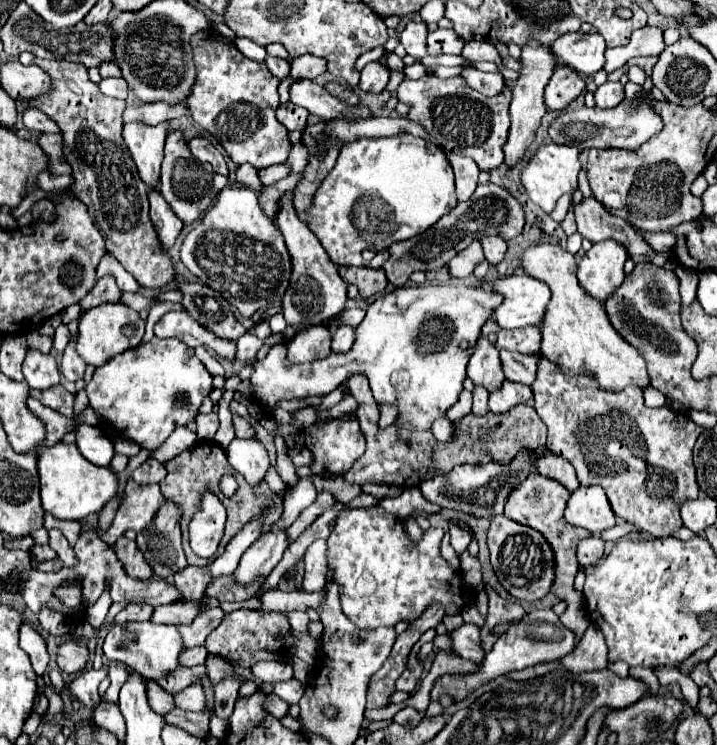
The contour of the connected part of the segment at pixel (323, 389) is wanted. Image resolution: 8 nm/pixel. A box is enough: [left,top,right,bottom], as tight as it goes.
[249,285,501,439]

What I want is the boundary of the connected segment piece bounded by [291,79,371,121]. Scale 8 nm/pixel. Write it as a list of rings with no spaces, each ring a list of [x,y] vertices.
[[[301,79],[299,83],[293,83],[291,87],[291,101],[303,109],[307,109],[311,115],[317,115],[323,121],[333,119],[367,119],[371,117],[371,111],[365,105],[347,105],[345,101],[329,95],[325,87]]]

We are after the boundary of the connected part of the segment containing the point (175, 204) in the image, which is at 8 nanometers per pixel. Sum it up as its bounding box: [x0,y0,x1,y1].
[161,129,227,223]

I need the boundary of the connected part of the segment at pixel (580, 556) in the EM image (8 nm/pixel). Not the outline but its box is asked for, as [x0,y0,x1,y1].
[577,537,605,567]

